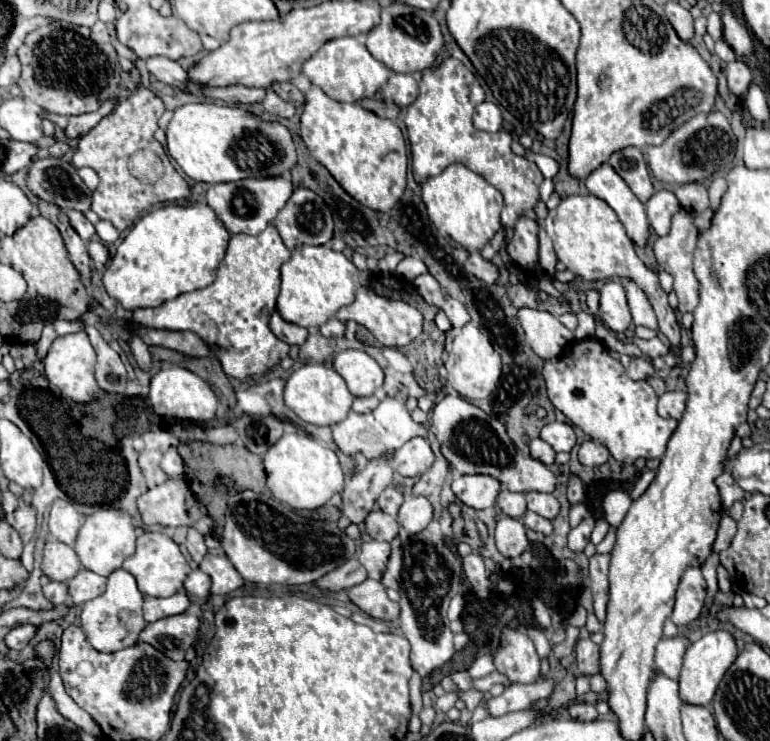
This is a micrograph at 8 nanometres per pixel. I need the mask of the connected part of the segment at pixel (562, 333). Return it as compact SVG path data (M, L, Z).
M521 307L517 311L517 319L525 331L529 347L533 347L541 359L557 359L565 345L573 341L573 333L549 311Z

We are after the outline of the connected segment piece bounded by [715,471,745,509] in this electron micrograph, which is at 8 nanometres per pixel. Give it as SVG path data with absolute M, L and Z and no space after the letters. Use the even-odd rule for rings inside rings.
M723 471L715 479L715 485L719 487L719 495L721 495L721 501L723 501L725 509L729 509L735 501L741 501L745 497L745 491L735 483L735 479L731 477L729 471Z

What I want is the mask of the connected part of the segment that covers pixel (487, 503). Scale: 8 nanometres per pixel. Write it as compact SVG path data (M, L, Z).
M459 475L453 481L453 493L471 509L487 509L495 505L501 483L489 475Z

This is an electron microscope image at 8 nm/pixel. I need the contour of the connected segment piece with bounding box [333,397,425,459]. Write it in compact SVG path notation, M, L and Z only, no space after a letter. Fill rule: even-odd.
M385 397L379 407L371 413L359 415L359 413L349 413L349 417L345 419L345 423L341 423L341 427L333 427L333 441L337 443L337 439L341 439L341 451L345 455L355 455L357 451L361 451L365 457L373 459L383 455L385 451L395 451L399 449L405 441L409 441L415 435L425 435L423 425L415 423L405 407L405 403L393 399L393 397ZM397 421L401 425L397 425Z

